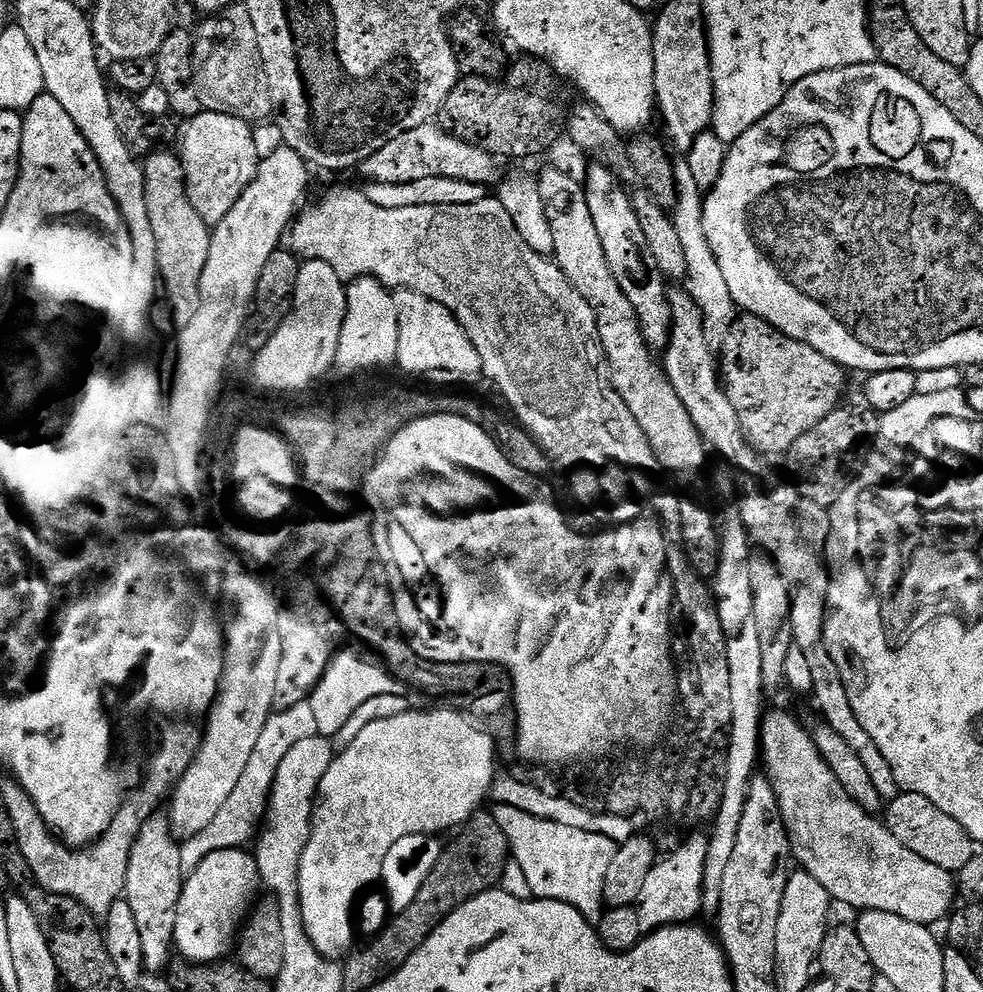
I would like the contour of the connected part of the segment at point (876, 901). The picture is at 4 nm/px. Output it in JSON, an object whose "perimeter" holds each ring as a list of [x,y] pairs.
{"perimeter":[[[769,711],[764,716],[760,726],[760,746],[760,760],[763,769],[764,766],[766,768],[764,774],[774,786],[776,797],[779,800],[779,810],[788,831],[788,845],[792,847],[795,863],[800,863],[797,865],[803,871],[808,872],[814,878],[818,878],[818,882],[822,882],[822,886],[826,886],[828,895],[832,897],[837,905],[849,904],[850,907],[856,908],[855,910],[866,912],[882,910],[886,914],[898,914],[898,918],[906,918],[906,922],[929,926],[936,926],[940,919],[943,921],[953,911],[954,905],[952,903],[958,900],[957,877],[951,872],[942,870],[942,866],[934,866],[934,862],[926,862],[926,858],[918,858],[918,854],[914,854],[914,850],[906,850],[906,846],[902,846],[902,842],[898,842],[898,838],[894,838],[894,834],[888,829],[888,825],[883,819],[875,820],[877,817],[873,813],[867,812],[862,806],[858,806],[858,802],[854,802],[854,798],[850,798],[850,794],[846,794],[846,790],[842,790],[842,782],[838,782],[838,778],[834,778],[834,770],[830,770],[830,766],[822,758],[822,754],[817,750],[816,744],[813,743],[812,735],[807,727],[804,729],[788,712]]]}

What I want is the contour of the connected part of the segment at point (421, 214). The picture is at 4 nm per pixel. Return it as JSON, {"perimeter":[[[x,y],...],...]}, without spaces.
{"perimeter":[[[356,190],[356,192],[332,192],[329,196],[322,197],[309,212],[301,211],[299,213],[298,219],[291,225],[290,240],[291,236],[291,251],[295,252],[301,261],[326,262],[330,266],[334,266],[340,280],[351,282],[361,280],[364,276],[371,276],[372,279],[389,290],[417,292],[449,308],[456,315],[456,321],[464,327],[464,333],[470,338],[470,342],[474,342],[474,346],[482,358],[483,375],[489,376],[496,383],[497,390],[504,395],[505,402],[512,407],[513,414],[517,416],[513,417],[519,421],[524,431],[547,452],[553,465],[565,464],[568,470],[575,470],[581,466],[627,468],[632,471],[630,480],[637,493],[651,490],[652,480],[644,472],[657,471],[656,455],[646,438],[646,434],[642,434],[642,426],[638,426],[634,414],[630,414],[626,402],[622,402],[622,398],[614,390],[608,374],[608,362],[604,358],[604,347],[600,344],[594,310],[590,310],[586,298],[582,298],[582,294],[578,294],[578,290],[574,290],[574,286],[568,281],[566,274],[562,274],[558,265],[549,257],[540,256],[534,250],[530,250],[530,246],[526,246],[522,234],[518,234],[518,229],[514,226],[513,220],[510,219],[510,214],[506,214],[506,206],[502,206],[500,199],[485,198],[478,202],[470,202],[466,206],[454,206],[453,204],[450,206],[406,206],[398,210],[390,210],[386,206],[374,206],[374,202],[367,200],[363,191],[360,190]]]}

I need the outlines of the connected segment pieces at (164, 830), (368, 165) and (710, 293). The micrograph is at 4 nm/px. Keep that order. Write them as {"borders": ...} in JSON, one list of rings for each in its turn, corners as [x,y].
{"borders":[[[[148,822],[138,834],[129,862],[123,899],[134,910],[138,935],[142,937],[142,962],[145,973],[160,972],[174,957],[174,922],[178,922],[178,902],[186,877],[182,872],[181,845],[167,823]]],[[[429,122],[414,130],[406,130],[406,134],[398,134],[398,138],[390,138],[378,154],[370,154],[370,158],[364,160],[358,169],[359,175],[364,175],[365,181],[374,184],[405,184],[422,178],[454,178],[471,184],[484,184],[497,179],[497,161],[491,152],[467,144],[443,127],[435,128],[434,125]]],[[[677,159],[673,168],[678,186],[678,202],[671,209],[670,215],[674,230],[678,230],[678,239],[682,241],[682,250],[686,250],[686,291],[704,316],[706,346],[716,354],[723,349],[726,338],[738,319],[738,309],[734,298],[730,298],[730,288],[726,286],[726,278],[722,275],[722,268],[718,266],[718,258],[714,258],[710,235],[704,229],[704,200],[700,197],[703,196],[702,189],[698,182],[694,182],[694,173],[690,171],[687,159]]]]}

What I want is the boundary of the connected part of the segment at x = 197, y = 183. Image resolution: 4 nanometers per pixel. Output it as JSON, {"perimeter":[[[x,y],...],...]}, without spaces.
{"perimeter":[[[205,109],[202,114],[189,119],[180,149],[191,205],[210,228],[219,225],[234,208],[256,176],[261,162],[253,125],[223,110],[213,109]]]}

